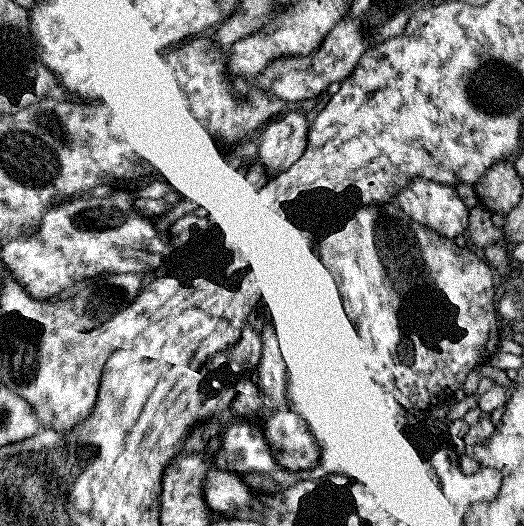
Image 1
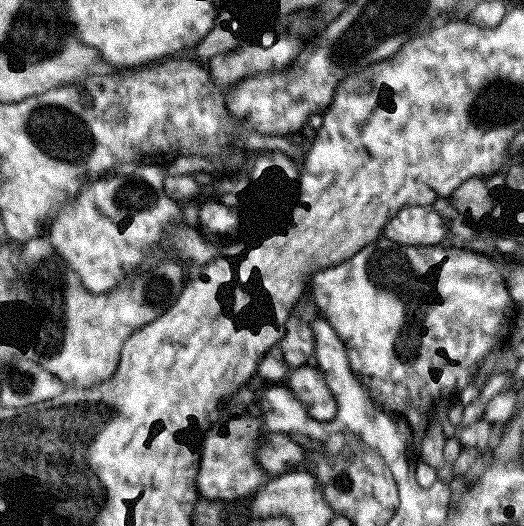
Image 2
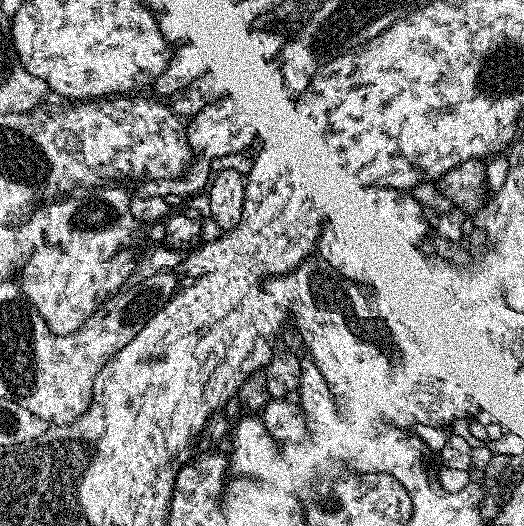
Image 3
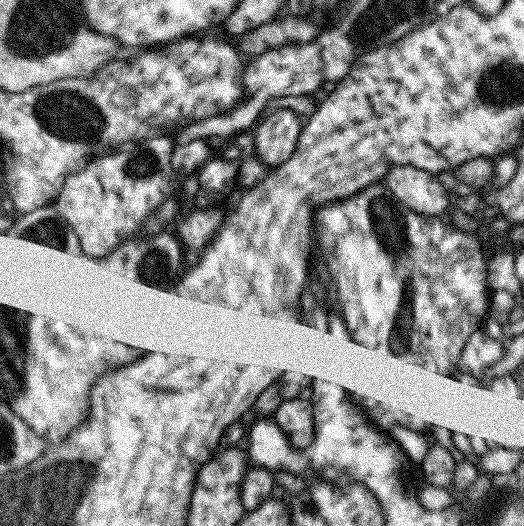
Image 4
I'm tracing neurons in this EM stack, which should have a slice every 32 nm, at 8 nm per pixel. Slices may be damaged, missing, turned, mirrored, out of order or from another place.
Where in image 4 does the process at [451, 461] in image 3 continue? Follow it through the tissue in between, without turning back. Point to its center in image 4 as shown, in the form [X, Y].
[441, 461]

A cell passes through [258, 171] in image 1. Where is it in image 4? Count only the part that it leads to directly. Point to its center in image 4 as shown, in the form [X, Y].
[250, 174]

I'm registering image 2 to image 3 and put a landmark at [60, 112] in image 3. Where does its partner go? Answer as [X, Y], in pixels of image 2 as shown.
[111, 84]

